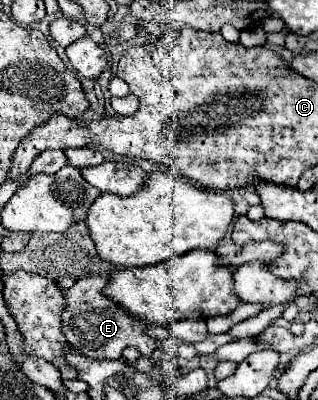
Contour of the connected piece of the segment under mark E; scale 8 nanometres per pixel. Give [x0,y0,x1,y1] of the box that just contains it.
[62,276,146,360]

